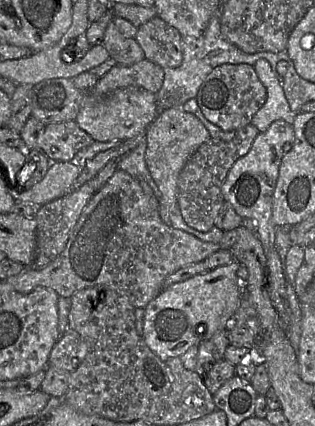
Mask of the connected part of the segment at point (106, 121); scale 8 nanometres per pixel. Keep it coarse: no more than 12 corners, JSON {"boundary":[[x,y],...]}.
{"boundary":[[129,86],[88,95],[75,122],[94,141],[125,141],[157,116],[156,95]]}

